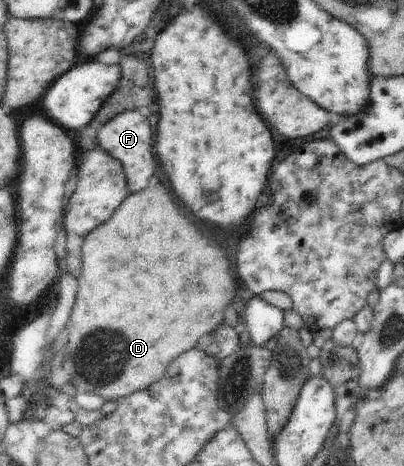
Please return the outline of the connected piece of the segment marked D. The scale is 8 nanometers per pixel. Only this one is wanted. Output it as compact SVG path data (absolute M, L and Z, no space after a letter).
M158 183L152 189L148 187L148 189L129 194L106 223L88 233L81 250L83 255L82 275L80 275L80 279L77 279L77 300L74 302L69 317L70 337L74 333L74 339L78 339L78 345L68 345L68 353L64 353L64 350L62 350L58 363L68 370L70 374L69 383L73 384L78 391L96 393L106 400L117 401L121 397L134 393L134 391L148 389L153 383L160 381L172 361L180 357L185 351L196 348L196 343L198 343L200 337L218 329L218 326L224 321L224 309L230 307L230 301L234 299L234 293L236 293L236 281L230 273L230 261L224 255L226 251L220 245L216 245L216 241L212 237L206 237L206 233L202 233L196 223L192 223L188 217L182 215L180 207L174 203L174 199L170 197L168 189L162 183Z

